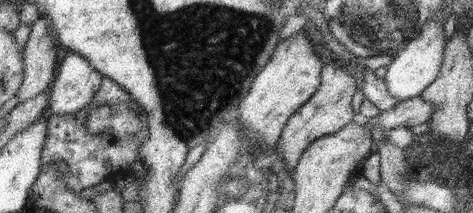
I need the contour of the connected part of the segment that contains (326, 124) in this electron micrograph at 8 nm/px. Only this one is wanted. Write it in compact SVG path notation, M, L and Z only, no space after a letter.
M334 61L322 66L319 88L304 102L303 106L287 118L276 145L278 158L284 162L288 174L293 174L296 163L310 142L314 142L316 138L334 134L351 122L353 113L350 102L352 93L358 88L358 84L350 74L350 69Z

